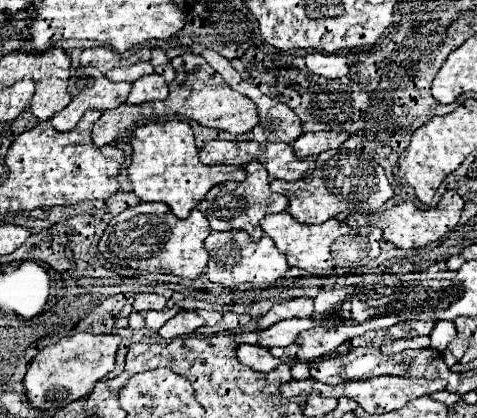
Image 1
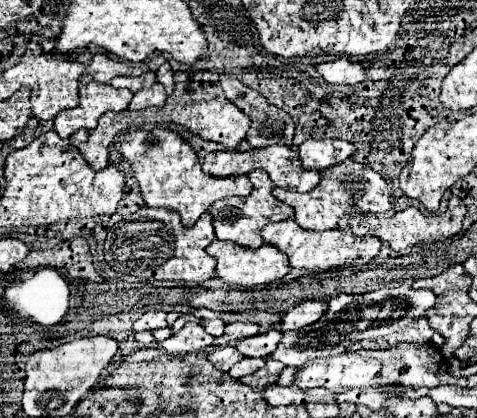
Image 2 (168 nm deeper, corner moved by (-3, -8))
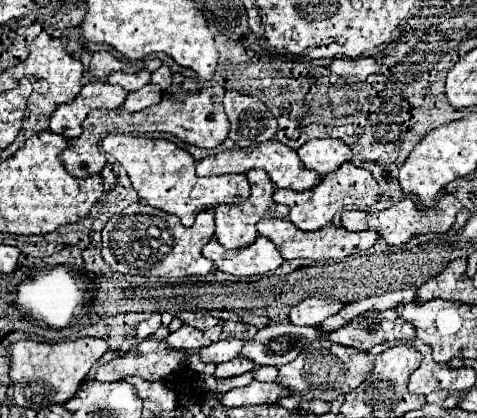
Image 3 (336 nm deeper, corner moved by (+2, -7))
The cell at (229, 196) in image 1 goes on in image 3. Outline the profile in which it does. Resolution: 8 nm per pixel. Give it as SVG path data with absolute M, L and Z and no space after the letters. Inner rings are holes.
M252 169L246 173L250 187L252 187L252 195L240 203L240 205L218 205L214 209L214 217L216 217L216 239L226 247L226 249L240 249L240 247L248 247L250 243L254 243L256 239L256 223L260 219L270 219L270 217L278 217L284 219L288 217L288 207L286 205L278 205L272 201L272 191L274 191L274 183L270 183L270 177L266 175L266 171L262 169Z

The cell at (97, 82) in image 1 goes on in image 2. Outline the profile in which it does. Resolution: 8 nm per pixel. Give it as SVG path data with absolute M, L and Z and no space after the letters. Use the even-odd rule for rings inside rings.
M83 84L79 88L79 106L73 110L63 110L55 116L55 132L61 138L67 138L81 128L93 130L101 114L105 114L107 110L125 110L131 98L133 94L129 90L117 90L111 84Z

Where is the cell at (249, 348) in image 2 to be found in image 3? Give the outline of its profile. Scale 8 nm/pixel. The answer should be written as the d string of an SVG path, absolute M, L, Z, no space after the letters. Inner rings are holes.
M224 339L224 341L216 341L204 349L198 351L200 359L206 361L206 363L224 363L224 361L230 361L234 357L240 355L242 351L242 343L240 339Z

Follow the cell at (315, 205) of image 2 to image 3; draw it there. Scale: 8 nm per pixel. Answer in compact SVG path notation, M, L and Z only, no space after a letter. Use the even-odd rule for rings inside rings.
M344 163L338 171L322 177L322 181L314 189L302 193L278 187L274 189L274 201L290 207L288 219L302 231L316 231L326 227L332 221L332 217L344 209L370 209L374 203L378 203L378 197L380 185L376 183L376 179L368 171L358 169L352 163Z

